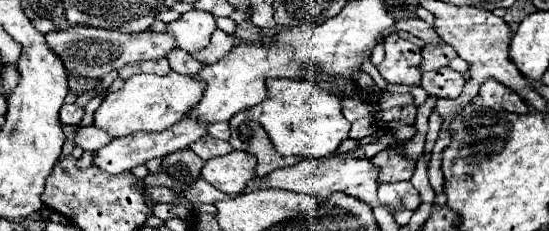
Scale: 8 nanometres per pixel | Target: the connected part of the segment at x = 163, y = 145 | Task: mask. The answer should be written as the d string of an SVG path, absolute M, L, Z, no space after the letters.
M183 118L181 122L177 122L175 126L163 130L163 132L139 132L139 134L131 134L131 136L111 140L107 146L93 152L93 166L99 166L101 170L105 170L109 174L131 172L135 166L145 164L151 158L163 158L163 156L167 156L171 152L189 148L191 142L195 142L197 138L201 138L205 134L207 134L207 126L195 122L193 118Z

